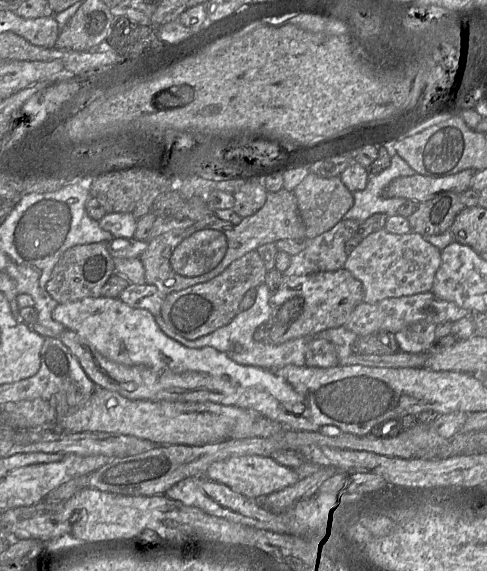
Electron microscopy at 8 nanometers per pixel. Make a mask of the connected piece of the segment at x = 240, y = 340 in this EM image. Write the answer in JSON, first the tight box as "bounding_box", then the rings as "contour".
{"bounding_box":[154,283,307,369],"contour":[[[265,283],[257,287],[257,295],[254,304],[247,310],[239,312],[230,323],[222,326],[214,332],[195,340],[189,340],[174,332],[163,320],[161,314],[154,315],[159,328],[171,339],[186,347],[201,349],[213,347],[230,356],[232,360],[242,365],[257,366],[265,369],[276,369],[285,365],[305,365],[305,342],[307,338],[293,338],[280,344],[270,344],[256,341],[253,334],[257,327],[268,321],[271,313],[269,299],[271,291]]]}

